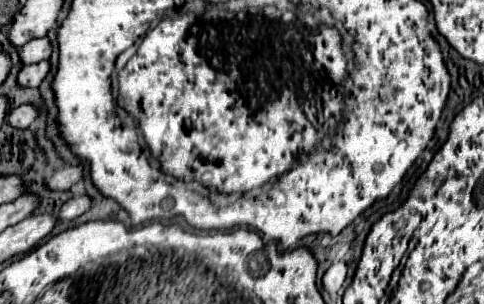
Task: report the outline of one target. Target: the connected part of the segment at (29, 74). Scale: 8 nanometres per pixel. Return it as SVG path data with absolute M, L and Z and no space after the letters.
M40 61L34 65L24 65L18 73L18 83L24 87L38 87L50 71L50 61Z

